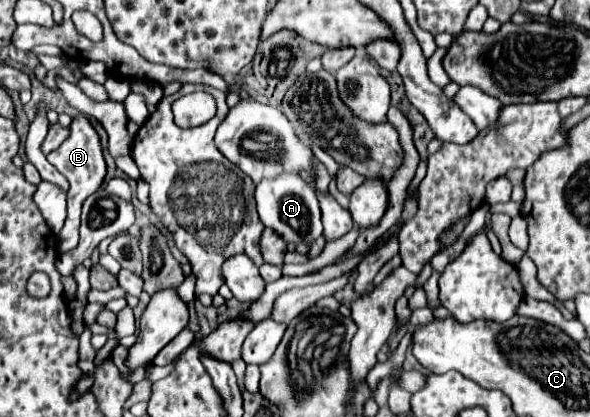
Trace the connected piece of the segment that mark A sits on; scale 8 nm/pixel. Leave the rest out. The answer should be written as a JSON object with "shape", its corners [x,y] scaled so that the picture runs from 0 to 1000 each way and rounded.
{"shape":[[[486,415],[486,420],[473,420],[473,429],[463,429],[463,434],[446,429],[446,439],[436,444],[432,477],[436,477],[439,525],[446,530],[446,540],[463,549],[490,588],[503,592],[507,583],[517,583],[527,592],[531,578],[547,559],[544,496],[541,496],[534,453],[507,420]]]}

